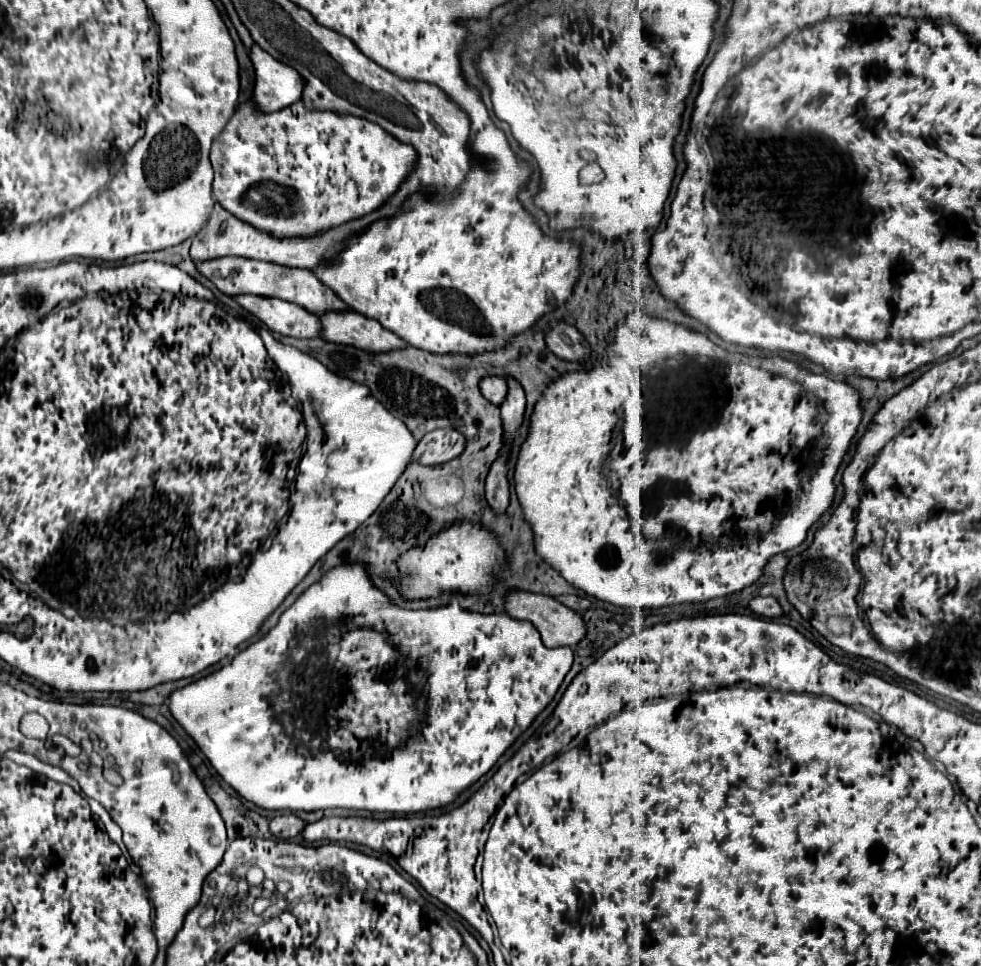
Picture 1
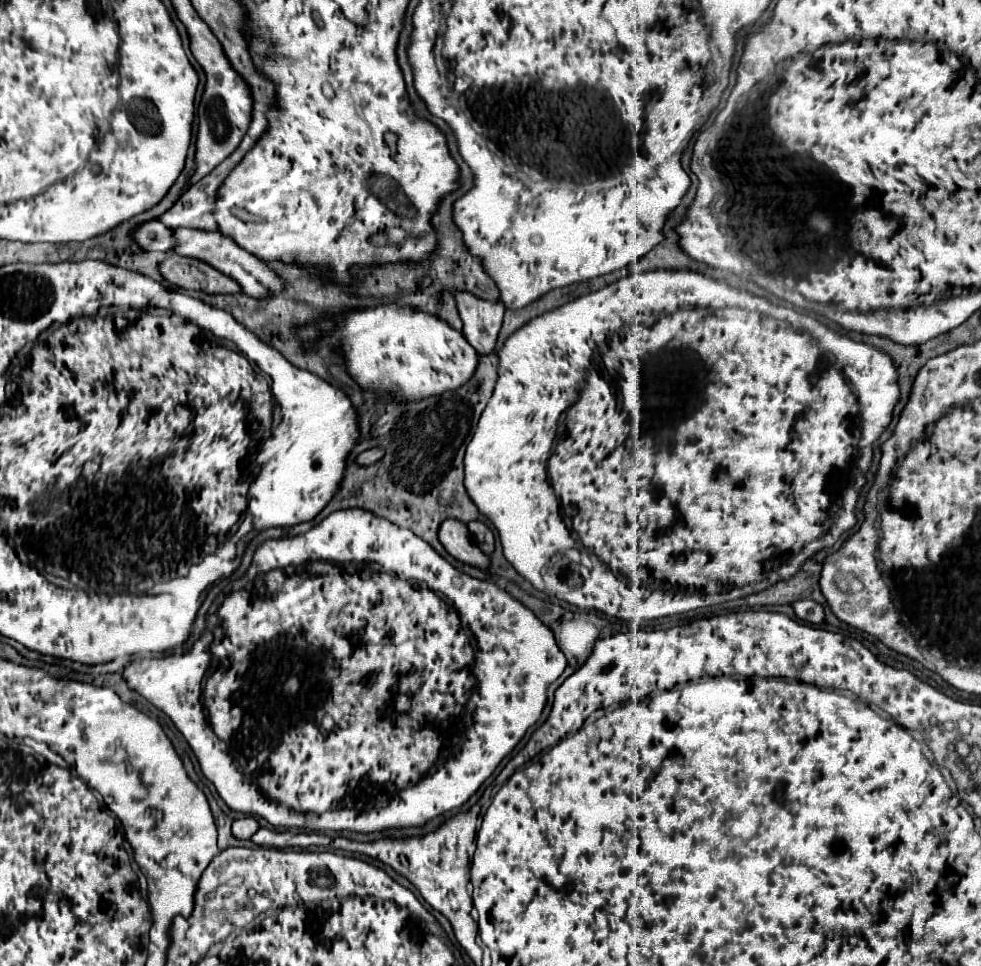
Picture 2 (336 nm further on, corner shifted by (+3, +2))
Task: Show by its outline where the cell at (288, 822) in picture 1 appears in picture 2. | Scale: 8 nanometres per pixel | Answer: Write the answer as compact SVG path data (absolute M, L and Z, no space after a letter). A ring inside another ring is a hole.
M252 817L236 819L236 821L232 823L232 833L234 833L234 837L238 837L238 839L250 839L258 829L260 829L260 823L258 823L256 819L252 819Z

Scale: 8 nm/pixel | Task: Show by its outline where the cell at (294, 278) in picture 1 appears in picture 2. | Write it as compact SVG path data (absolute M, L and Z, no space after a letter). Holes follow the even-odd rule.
M148 221L142 227L138 227L134 231L134 239L144 251L158 251L158 253L170 255L176 249L174 233L160 221Z

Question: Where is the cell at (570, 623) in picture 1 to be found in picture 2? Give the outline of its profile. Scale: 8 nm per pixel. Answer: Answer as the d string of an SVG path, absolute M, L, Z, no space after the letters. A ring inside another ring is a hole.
M454 519L444 521L440 525L440 543L454 559L478 567L482 571L490 569L490 557L480 547L476 547L476 543L472 543L468 527L464 523Z

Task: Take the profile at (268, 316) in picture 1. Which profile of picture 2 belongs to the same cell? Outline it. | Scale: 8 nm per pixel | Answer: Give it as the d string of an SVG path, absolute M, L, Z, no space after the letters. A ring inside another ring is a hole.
M170 255L160 265L162 275L166 281L182 287L182 289L196 289L204 293L242 293L240 285L220 271L212 271L212 267L200 259L184 257L184 255Z

